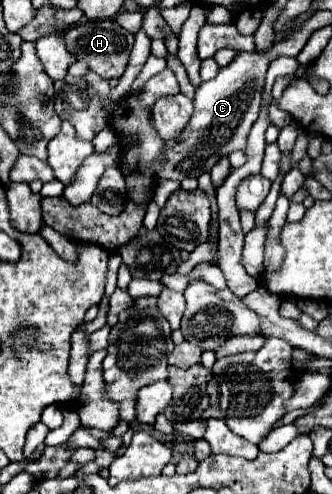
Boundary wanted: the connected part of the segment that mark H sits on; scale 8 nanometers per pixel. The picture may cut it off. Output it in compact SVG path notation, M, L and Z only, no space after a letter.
M95 20L71 28L65 34L65 44L67 50L77 60L83 60L95 74L103 76L105 80L111 80L111 78L121 78L127 68L129 52L133 48L133 34L123 30L115 20Z

